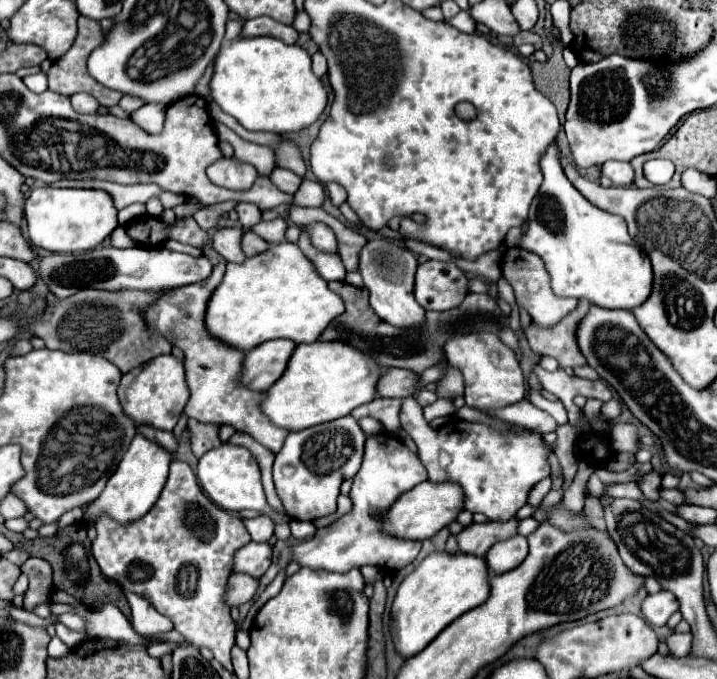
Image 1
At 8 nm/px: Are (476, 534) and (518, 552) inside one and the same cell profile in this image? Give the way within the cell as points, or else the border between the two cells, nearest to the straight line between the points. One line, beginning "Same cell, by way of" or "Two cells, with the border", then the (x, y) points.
Two cells, with the border (484, 557), (491, 545), (497, 544), (497, 541), (510, 539), (516, 534)

